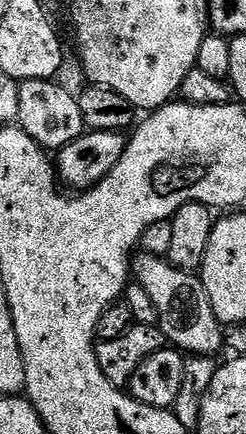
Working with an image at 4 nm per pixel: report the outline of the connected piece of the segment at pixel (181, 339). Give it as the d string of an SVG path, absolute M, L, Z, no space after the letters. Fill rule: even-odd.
M144 252L132 259L131 270L135 281L150 294L155 309L159 311L161 330L176 349L189 356L217 356L222 353L225 345L223 323L215 316L215 308L211 308L211 300L196 273L175 268L168 257Z

